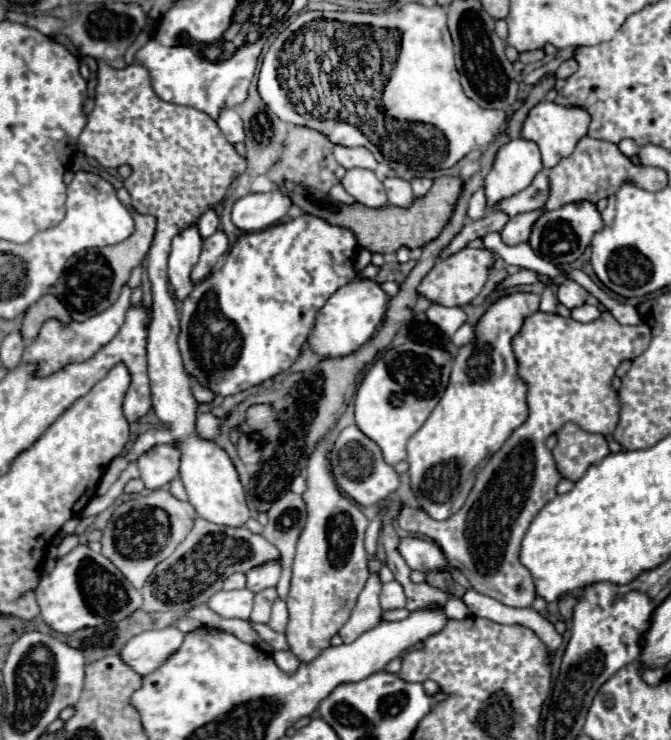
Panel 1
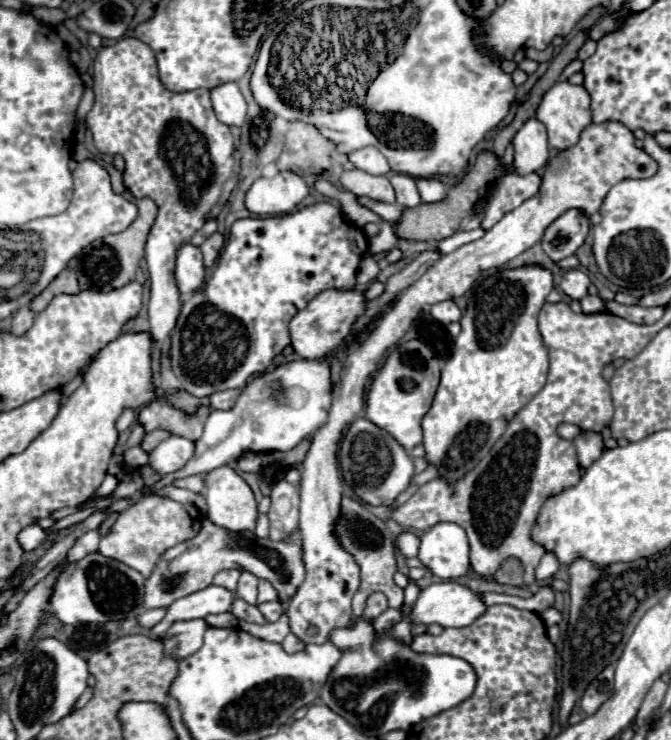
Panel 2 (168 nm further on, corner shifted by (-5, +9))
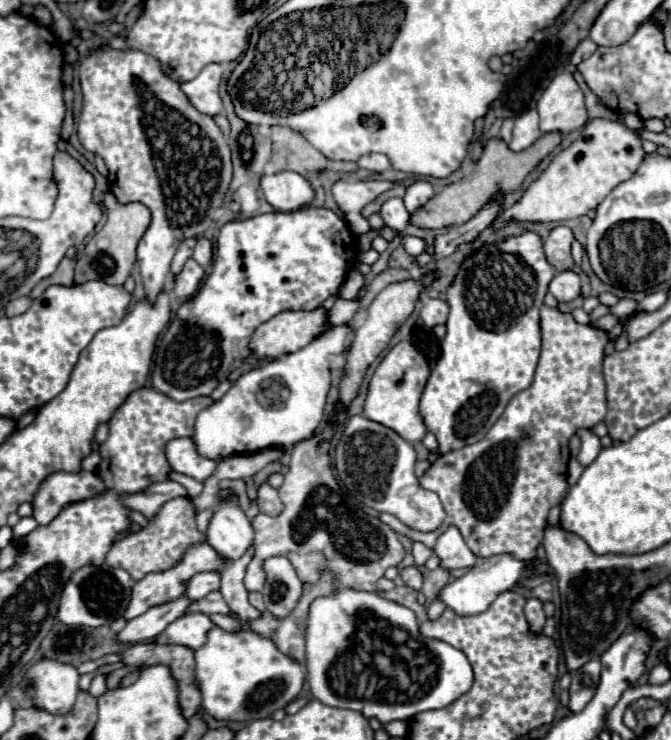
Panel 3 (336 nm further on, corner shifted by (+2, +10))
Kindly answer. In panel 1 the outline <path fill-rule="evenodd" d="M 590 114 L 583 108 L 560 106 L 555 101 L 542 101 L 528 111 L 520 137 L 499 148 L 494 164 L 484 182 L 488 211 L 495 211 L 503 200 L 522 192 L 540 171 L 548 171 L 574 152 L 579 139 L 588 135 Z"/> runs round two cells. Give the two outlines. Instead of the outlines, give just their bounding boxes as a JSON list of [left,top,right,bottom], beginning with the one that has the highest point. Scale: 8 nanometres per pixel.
[[520,101,590,171],[484,137,544,211]]

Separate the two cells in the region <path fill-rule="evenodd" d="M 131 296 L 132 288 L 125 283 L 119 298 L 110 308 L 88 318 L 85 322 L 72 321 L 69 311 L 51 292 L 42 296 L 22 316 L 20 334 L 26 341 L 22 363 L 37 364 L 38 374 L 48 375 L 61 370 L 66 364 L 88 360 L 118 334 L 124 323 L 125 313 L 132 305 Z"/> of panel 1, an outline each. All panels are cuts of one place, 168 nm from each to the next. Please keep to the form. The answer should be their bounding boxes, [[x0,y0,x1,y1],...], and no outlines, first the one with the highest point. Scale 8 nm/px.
[[22,283,132,375],[20,292,72,343]]

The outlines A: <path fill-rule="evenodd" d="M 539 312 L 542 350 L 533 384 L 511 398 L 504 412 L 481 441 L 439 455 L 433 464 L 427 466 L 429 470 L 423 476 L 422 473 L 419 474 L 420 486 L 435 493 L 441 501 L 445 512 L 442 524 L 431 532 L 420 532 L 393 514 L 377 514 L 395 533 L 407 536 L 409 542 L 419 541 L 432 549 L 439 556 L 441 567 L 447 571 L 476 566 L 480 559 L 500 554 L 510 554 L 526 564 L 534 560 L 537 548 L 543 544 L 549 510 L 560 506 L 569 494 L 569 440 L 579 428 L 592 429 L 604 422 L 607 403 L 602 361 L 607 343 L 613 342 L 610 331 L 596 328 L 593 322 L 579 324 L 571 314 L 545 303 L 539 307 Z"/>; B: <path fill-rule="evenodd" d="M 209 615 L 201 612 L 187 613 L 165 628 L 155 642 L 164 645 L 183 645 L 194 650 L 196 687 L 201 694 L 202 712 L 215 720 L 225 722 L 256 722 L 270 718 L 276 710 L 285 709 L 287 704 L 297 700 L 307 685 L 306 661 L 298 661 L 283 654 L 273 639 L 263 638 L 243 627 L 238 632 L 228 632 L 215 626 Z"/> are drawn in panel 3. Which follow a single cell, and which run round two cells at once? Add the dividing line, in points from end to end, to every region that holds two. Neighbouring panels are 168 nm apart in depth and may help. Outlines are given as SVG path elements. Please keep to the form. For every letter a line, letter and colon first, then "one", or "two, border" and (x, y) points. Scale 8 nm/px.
A: two, border (432, 549), (436, 538), (451, 524), (462, 535), (466, 546), (479, 559)
B: two, border (214, 625), (206, 633), (204, 642), (194, 650)

